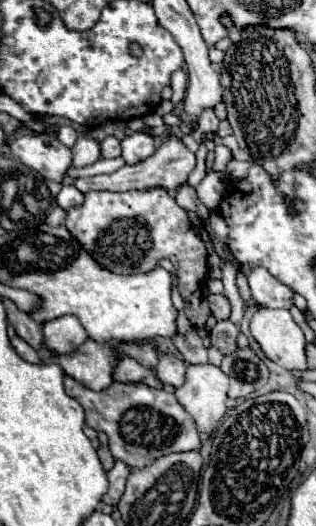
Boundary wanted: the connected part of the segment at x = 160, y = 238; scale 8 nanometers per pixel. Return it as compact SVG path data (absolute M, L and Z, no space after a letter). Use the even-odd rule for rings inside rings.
M161 187L143 191L89 191L79 207L67 209L63 223L81 247L107 271L119 275L147 273L159 267L161 259L175 265L179 275L181 297L187 299L195 291L203 289L207 279L207 251L199 239L189 215L181 209L175 199Z

